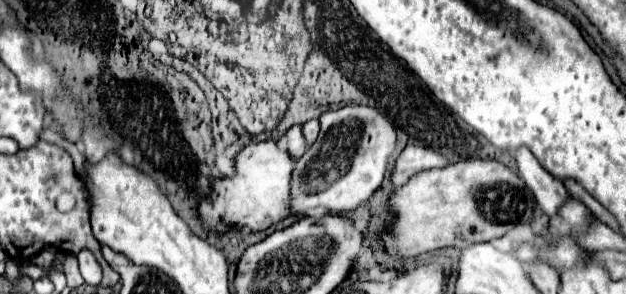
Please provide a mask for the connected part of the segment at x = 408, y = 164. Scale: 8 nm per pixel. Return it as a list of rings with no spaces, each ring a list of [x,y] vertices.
[[[407,145],[395,163],[393,183],[405,185],[405,181],[409,181],[409,177],[413,177],[425,169],[443,169],[447,163],[449,161],[443,155],[439,155],[437,151]]]

